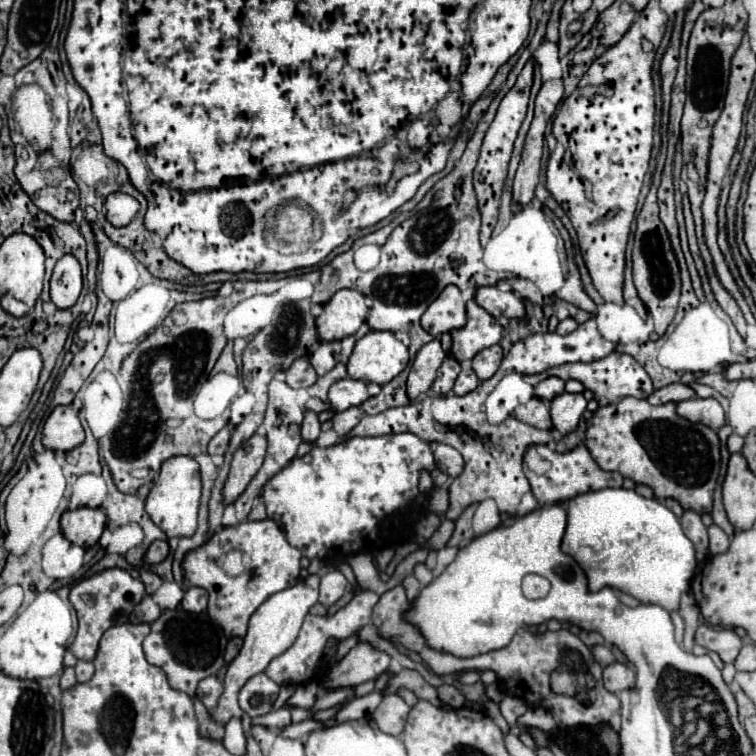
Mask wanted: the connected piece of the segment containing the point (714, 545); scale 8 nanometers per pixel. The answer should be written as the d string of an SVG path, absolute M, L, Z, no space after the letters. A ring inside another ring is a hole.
M715 524L709 526L709 552L713 556L727 552L729 544L731 544L731 540L729 540L729 536L721 528L717 528Z

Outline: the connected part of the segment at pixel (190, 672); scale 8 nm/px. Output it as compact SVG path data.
M183 608L165 610L153 624L149 636L143 640L143 652L149 664L159 666L167 678L169 686L185 692L187 696L195 696L197 684L207 678L215 676L223 666L223 652L227 646L227 638L219 624L215 624L207 612L193 614L185 612Z

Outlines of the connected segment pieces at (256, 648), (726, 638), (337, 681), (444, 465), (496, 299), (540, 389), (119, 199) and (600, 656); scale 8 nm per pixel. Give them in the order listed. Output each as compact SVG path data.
M309 576L307 580L297 582L293 588L287 588L285 592L277 592L277 596L271 596L255 614L253 620L249 622L249 632L243 640L241 652L235 656L235 660L229 664L227 674L225 674L225 690L219 698L217 708L213 710L211 718L219 724L227 724L231 718L243 718L243 710L237 704L237 694L243 688L243 684L253 676L263 672L273 658L283 654L297 638L303 618L311 610L311 606L317 602L317 592L319 592L319 576Z
M701 624L697 628L695 642L707 650L717 652L725 664L735 662L739 650L741 650L741 640L733 630L729 630L729 628L713 630L713 626L709 626L709 624Z
M357 642L339 664L331 666L323 684L331 690L377 680L389 668L389 660L387 652L373 648L369 642Z
M437 444L435 460L437 460L437 468L451 478L463 472L463 456L449 444Z
M495 286L477 288L475 302L485 308L491 316L507 316L507 318L521 318L525 314L523 300L519 300L513 292L503 292Z
M547 378L535 386L535 396L543 400L553 400L565 390L565 382L561 378Z
M113 192L105 200L105 208L107 208L107 220L113 226L125 226L139 212L139 202L129 194Z
M593 646L593 656L595 656L595 660L597 660L603 668L615 662L615 656L613 656L613 652L611 652L609 646Z

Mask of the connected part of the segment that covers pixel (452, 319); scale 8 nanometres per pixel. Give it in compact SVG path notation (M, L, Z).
M447 286L421 316L421 326L433 336L451 332L455 328L463 328L465 322L467 322L465 302L457 286Z

